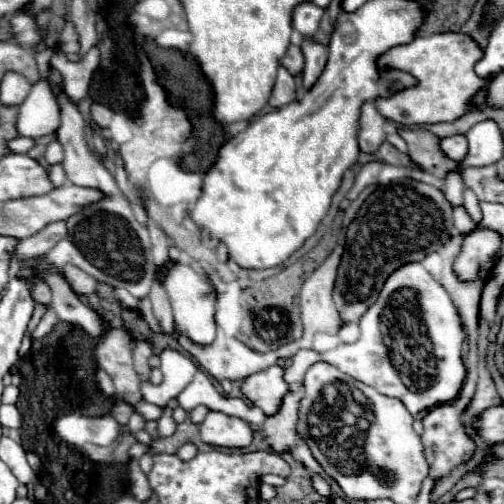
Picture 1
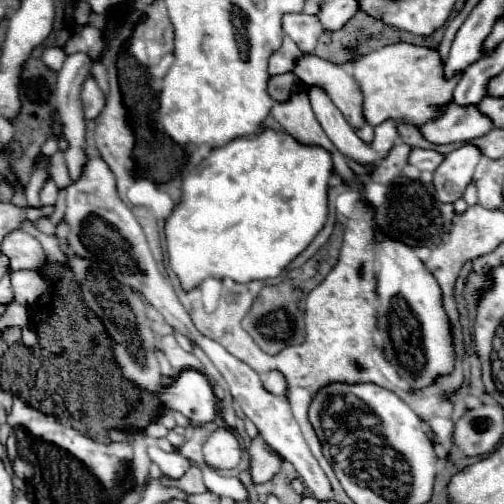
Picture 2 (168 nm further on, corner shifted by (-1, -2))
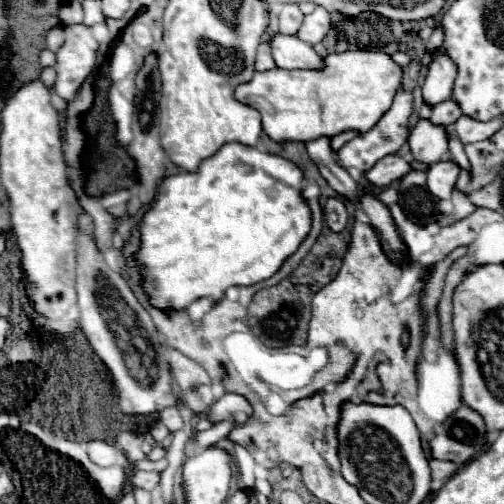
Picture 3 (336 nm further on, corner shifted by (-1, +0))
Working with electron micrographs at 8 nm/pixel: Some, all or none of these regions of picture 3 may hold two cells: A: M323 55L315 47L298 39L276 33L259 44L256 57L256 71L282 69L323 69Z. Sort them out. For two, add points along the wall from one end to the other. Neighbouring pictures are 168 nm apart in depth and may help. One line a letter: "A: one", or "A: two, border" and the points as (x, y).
A: two, border (269, 38), (270, 54), (276, 66)

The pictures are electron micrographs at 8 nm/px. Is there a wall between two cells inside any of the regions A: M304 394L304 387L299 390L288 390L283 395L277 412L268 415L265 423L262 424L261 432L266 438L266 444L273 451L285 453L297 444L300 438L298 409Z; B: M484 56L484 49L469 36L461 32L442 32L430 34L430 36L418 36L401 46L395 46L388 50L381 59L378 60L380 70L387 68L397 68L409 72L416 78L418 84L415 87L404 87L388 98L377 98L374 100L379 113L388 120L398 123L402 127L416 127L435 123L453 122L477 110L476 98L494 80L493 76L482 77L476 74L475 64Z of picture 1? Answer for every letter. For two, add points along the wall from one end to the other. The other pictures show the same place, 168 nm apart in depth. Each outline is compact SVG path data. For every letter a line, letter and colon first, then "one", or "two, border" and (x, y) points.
A: one
B: one

